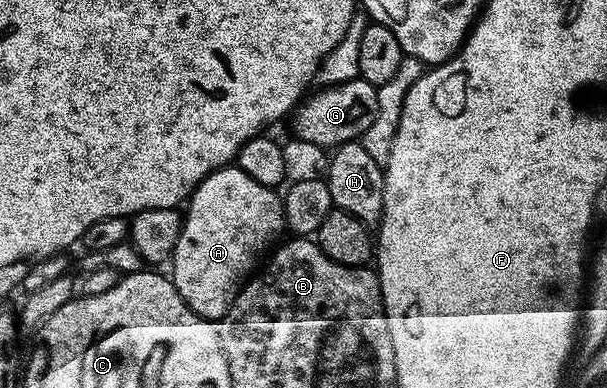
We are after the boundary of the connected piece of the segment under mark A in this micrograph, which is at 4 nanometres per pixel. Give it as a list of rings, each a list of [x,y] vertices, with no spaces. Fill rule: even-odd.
[[[237,165],[212,172],[194,190],[185,208],[180,241],[176,241],[172,256],[172,282],[183,301],[201,319],[224,318],[238,292],[255,274],[258,258],[267,254],[266,246],[286,227],[282,200],[283,196],[275,188],[252,181]]]

